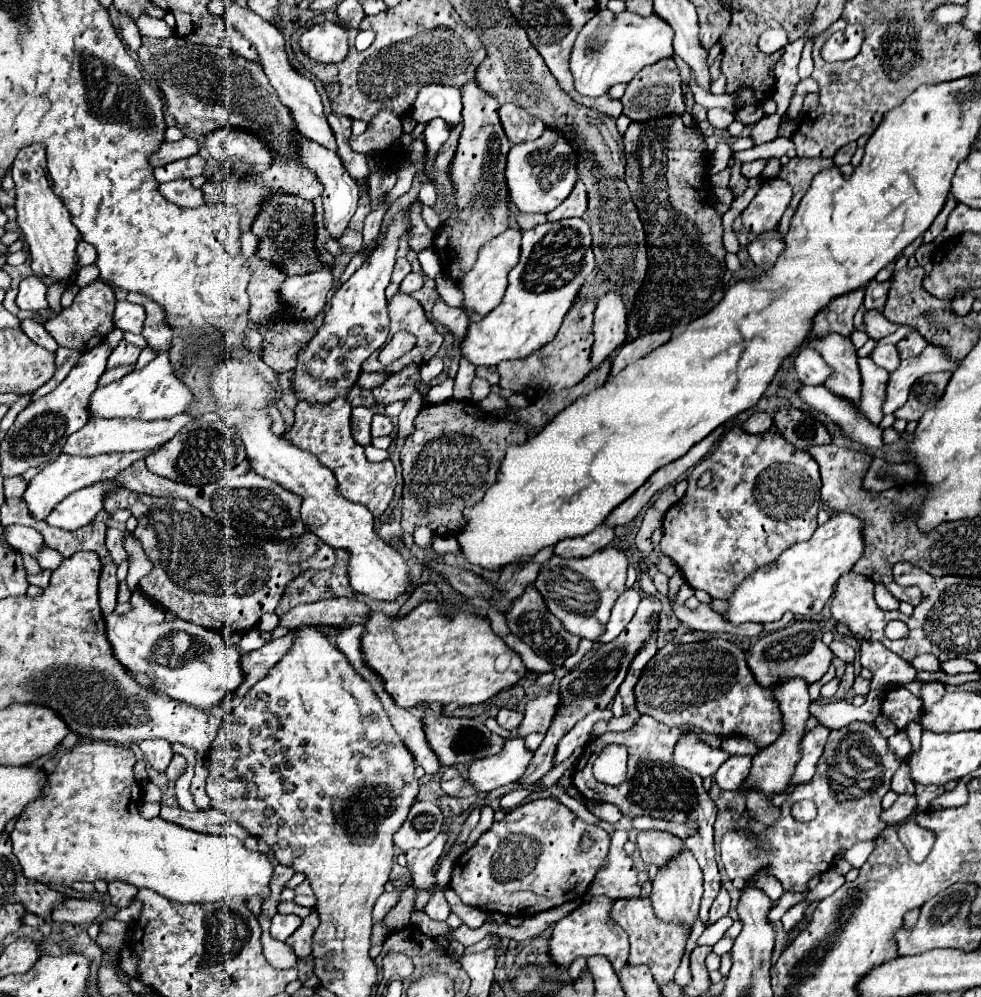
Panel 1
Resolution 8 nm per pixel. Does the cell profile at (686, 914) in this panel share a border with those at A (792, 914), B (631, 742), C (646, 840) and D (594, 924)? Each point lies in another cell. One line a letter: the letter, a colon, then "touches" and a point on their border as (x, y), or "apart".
A: apart
B: touches (702, 877)
C: touches (671, 856)
D: apart

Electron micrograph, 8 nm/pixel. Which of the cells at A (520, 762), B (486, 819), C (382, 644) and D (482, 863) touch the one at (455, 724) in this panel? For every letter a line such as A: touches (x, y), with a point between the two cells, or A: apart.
A: touches (488, 756)
B: apart
C: touches (423, 705)
D: apart

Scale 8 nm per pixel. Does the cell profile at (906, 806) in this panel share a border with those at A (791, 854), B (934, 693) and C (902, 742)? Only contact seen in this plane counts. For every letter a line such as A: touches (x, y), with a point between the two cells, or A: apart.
A: touches (882, 820)
B: apart
C: apart

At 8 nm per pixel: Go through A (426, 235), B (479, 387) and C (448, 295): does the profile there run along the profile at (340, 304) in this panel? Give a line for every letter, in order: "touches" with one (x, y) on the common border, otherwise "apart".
A: touches (407, 222)
B: apart
C: apart

